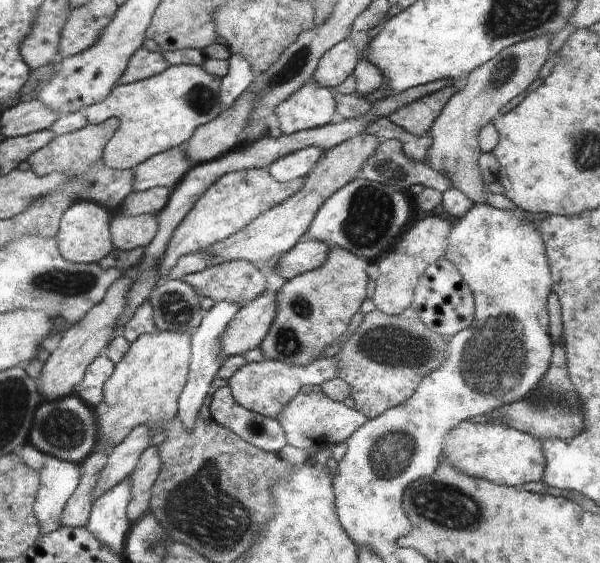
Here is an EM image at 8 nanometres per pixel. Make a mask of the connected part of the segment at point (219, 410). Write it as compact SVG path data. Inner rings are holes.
M228 385L212 391L209 408L214 422L258 448L278 453L288 443L278 420L252 412L238 404Z

